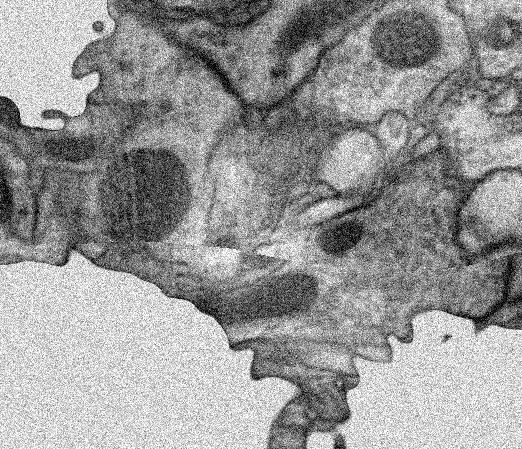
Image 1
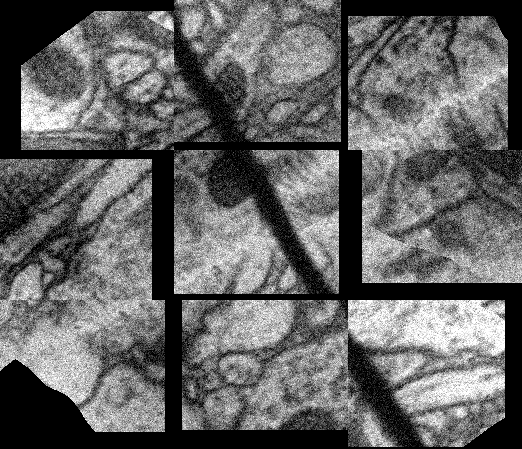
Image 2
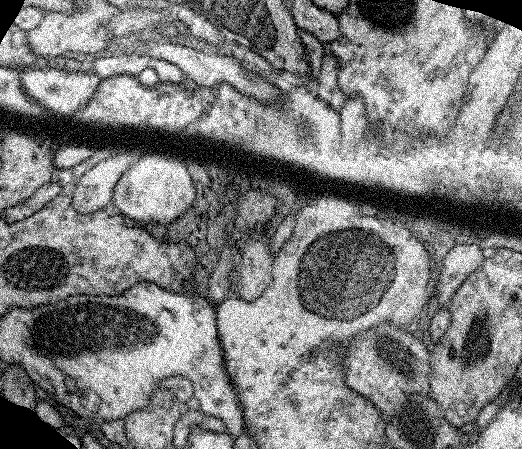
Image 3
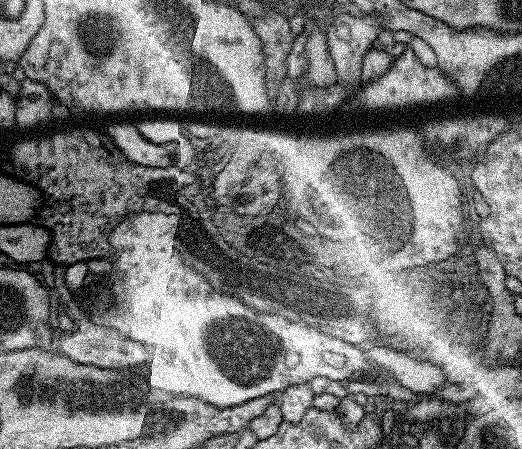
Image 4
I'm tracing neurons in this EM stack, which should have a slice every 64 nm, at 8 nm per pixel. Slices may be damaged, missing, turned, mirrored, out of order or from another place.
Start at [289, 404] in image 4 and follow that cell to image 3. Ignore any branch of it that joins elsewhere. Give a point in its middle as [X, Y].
[353, 123]

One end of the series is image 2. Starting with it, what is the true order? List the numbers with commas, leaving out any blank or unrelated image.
2, 1, 3, 4

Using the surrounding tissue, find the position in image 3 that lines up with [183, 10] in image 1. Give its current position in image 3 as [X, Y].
[214, 431]

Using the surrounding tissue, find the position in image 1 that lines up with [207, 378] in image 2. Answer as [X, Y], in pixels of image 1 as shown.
[419, 137]

